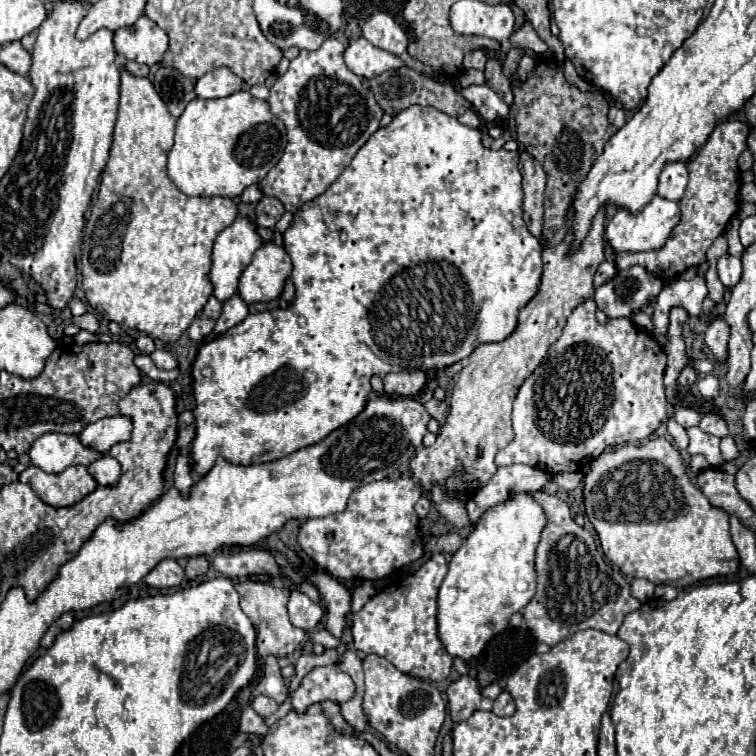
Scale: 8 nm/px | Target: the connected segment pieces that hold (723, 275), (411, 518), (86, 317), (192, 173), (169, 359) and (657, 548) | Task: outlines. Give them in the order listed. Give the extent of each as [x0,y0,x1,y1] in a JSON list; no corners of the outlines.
[[718,254,742,290],[298,478,422,580],[72,312,98,334],[168,90,286,198],[150,350,176,370],[584,438,740,588]]

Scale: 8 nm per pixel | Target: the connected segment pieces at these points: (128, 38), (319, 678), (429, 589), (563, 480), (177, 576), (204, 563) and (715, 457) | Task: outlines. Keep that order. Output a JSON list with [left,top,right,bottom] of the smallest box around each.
[[114,16,168,66],[292,666,356,712],[352,554,452,680],[554,472,584,492],[144,558,184,588],[186,556,210,580],[686,426,725,465]]

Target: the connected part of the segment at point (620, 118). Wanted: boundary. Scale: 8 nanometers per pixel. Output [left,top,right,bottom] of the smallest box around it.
[608,106,626,128]

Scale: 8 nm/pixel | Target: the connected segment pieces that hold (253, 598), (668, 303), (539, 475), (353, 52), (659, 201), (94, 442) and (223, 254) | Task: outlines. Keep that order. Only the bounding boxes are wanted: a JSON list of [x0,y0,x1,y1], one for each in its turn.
[[236,582,306,656],[652,276,708,334],[468,464,552,524],[344,38,404,78],[606,196,680,252],[80,414,132,454],[208,218,262,302]]

